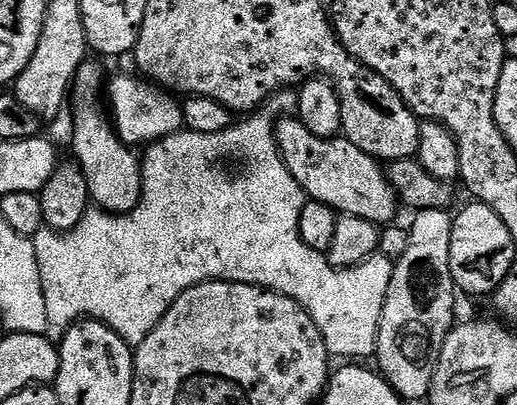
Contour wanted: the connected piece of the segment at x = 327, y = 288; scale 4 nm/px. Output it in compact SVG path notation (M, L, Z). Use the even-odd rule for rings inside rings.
M287 87L279 89L282 94L271 93L266 104L261 106L260 111L255 112L249 119L242 119L239 123L231 124L230 128L220 131L216 135L204 135L203 133L192 133L189 131L179 131L168 135L159 141L153 141L151 145L145 146L141 154L142 166L142 194L140 195L138 206L130 213L107 213L105 210L91 207L87 209L84 219L76 223L67 233L57 233L54 229L42 228L32 240L36 251L36 263L40 267L40 283L44 287L44 307L48 310L49 332L54 335L61 335L70 328L76 321L89 319L91 321L103 321L120 339L124 339L130 346L137 347L144 343L147 335L164 319L168 307L184 291L188 291L194 285L199 285L205 281L231 281L232 283L244 283L245 285L255 285L261 289L271 289L274 293L282 293L299 303L312 315L316 327L320 327L320 335L324 335L324 343L328 351L335 358L342 359L366 359L373 358L378 348L378 328L380 327L380 315L384 311L384 299L388 295L388 283L392 283L392 271L394 262L381 255L375 255L362 265L353 265L350 269L336 269L330 264L327 254L312 251L304 239L300 239L300 211L303 202L294 201L296 186L292 179L292 171L284 163L284 159L278 150L278 144L274 138L275 122L270 121L270 117L277 118L279 115L290 115L296 109L296 93L293 88ZM222 161L242 161L242 166L233 173L226 169Z

